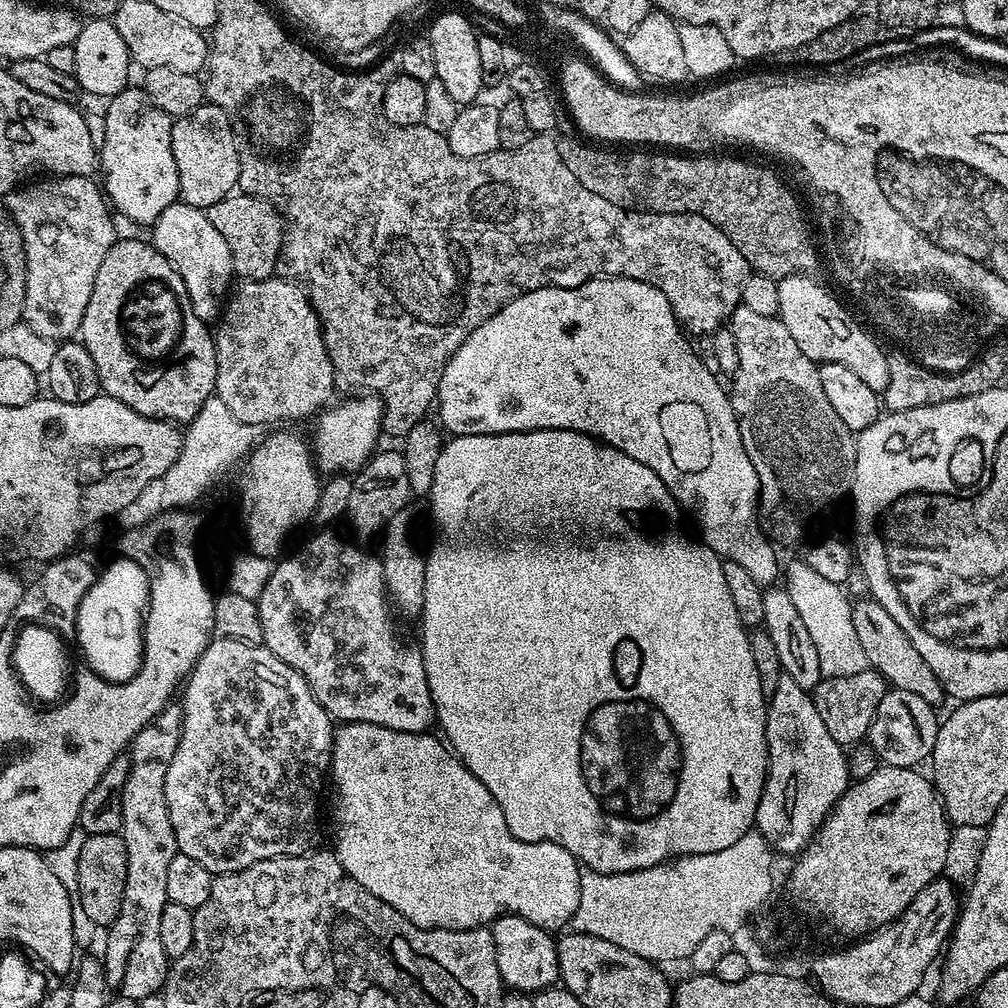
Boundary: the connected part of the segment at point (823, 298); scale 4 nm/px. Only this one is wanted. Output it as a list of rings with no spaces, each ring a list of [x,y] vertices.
[[[806,275],[787,276],[779,281],[779,319],[783,320],[786,330],[790,330],[794,342],[798,342],[798,350],[820,364],[841,364],[854,370],[870,390],[882,394],[886,390],[886,382],[890,382],[885,349],[880,349],[872,341],[872,332],[867,327],[860,328],[859,322],[822,285],[812,280],[815,279],[811,275]]]

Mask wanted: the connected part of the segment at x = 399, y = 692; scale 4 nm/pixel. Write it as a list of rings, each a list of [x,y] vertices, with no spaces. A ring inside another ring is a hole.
[[[320,532],[309,544],[304,544],[293,556],[288,556],[284,561],[277,563],[270,574],[262,590],[258,603],[260,605],[260,617],[262,618],[262,634],[264,635],[263,647],[269,648],[278,658],[291,666],[295,672],[304,675],[304,681],[312,687],[318,702],[328,711],[329,716],[340,722],[363,722],[365,724],[377,724],[390,730],[399,732],[428,732],[437,723],[436,704],[432,701],[430,686],[424,669],[424,653],[419,647],[404,648],[402,641],[396,637],[396,624],[392,621],[393,609],[386,595],[384,586],[384,562],[379,555],[371,556],[359,548],[359,543],[351,544],[343,540],[336,532]]]

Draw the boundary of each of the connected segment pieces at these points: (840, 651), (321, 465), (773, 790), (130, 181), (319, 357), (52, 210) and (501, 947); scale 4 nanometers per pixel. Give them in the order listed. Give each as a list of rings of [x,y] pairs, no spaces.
[[[796,558],[789,568],[787,565],[786,576],[787,572],[786,589],[790,602],[798,610],[798,617],[806,624],[810,639],[818,649],[818,660],[822,662],[822,677],[850,676],[865,671],[869,667],[866,650],[858,640],[858,630],[854,630],[852,604],[845,589],[822,578],[820,570],[810,570],[810,566],[806,566],[800,558]]]
[[[375,395],[357,396],[360,396],[357,400],[344,400],[333,408],[325,407],[325,412],[319,413],[320,445],[314,448],[314,464],[321,473],[355,473],[373,455],[377,447],[376,439],[382,436],[382,405]]]
[[[786,675],[778,678],[778,687],[767,701],[764,739],[768,741],[768,777],[758,802],[755,827],[777,853],[799,854],[812,843],[825,816],[850,787],[850,760],[841,744],[834,742],[830,730],[826,730],[813,693],[802,690],[794,678]]]
[[[129,86],[107,101],[104,143],[98,148],[98,164],[104,168],[102,188],[111,207],[137,225],[151,225],[180,195],[178,166],[172,149],[172,121],[144,93],[143,87]]]
[[[269,278],[266,280],[244,280],[236,288],[236,293],[227,297],[219,317],[220,329],[215,329],[214,339],[216,341],[216,390],[215,395],[220,396],[235,419],[242,423],[264,423],[269,426],[275,425],[275,420],[296,420],[299,416],[308,416],[312,411],[317,411],[316,404],[323,405],[328,395],[334,389],[334,377],[332,374],[332,363],[328,357],[328,351],[324,345],[324,335],[320,329],[320,320],[316,311],[312,308],[312,301],[308,299],[305,289],[289,282],[284,278]]]
[[[52,174],[40,179],[44,180],[13,188],[6,197],[6,207],[24,243],[23,319],[38,334],[63,342],[79,333],[98,266],[118,235],[109,201],[92,176]]]
[[[511,914],[497,916],[490,927],[496,947],[498,970],[511,991],[535,994],[544,988],[553,987],[560,980],[556,940],[549,929],[540,928],[521,916]]]

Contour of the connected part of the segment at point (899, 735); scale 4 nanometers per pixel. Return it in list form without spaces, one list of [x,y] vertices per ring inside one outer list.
[[[897,688],[885,691],[882,702],[876,711],[876,718],[872,720],[869,728],[868,742],[880,747],[881,760],[885,765],[894,768],[913,768],[919,767],[920,762],[924,763],[931,757],[934,742],[937,740],[937,730],[940,725],[939,715],[936,716],[935,707],[926,702],[918,694],[912,694],[910,691],[898,690]]]

